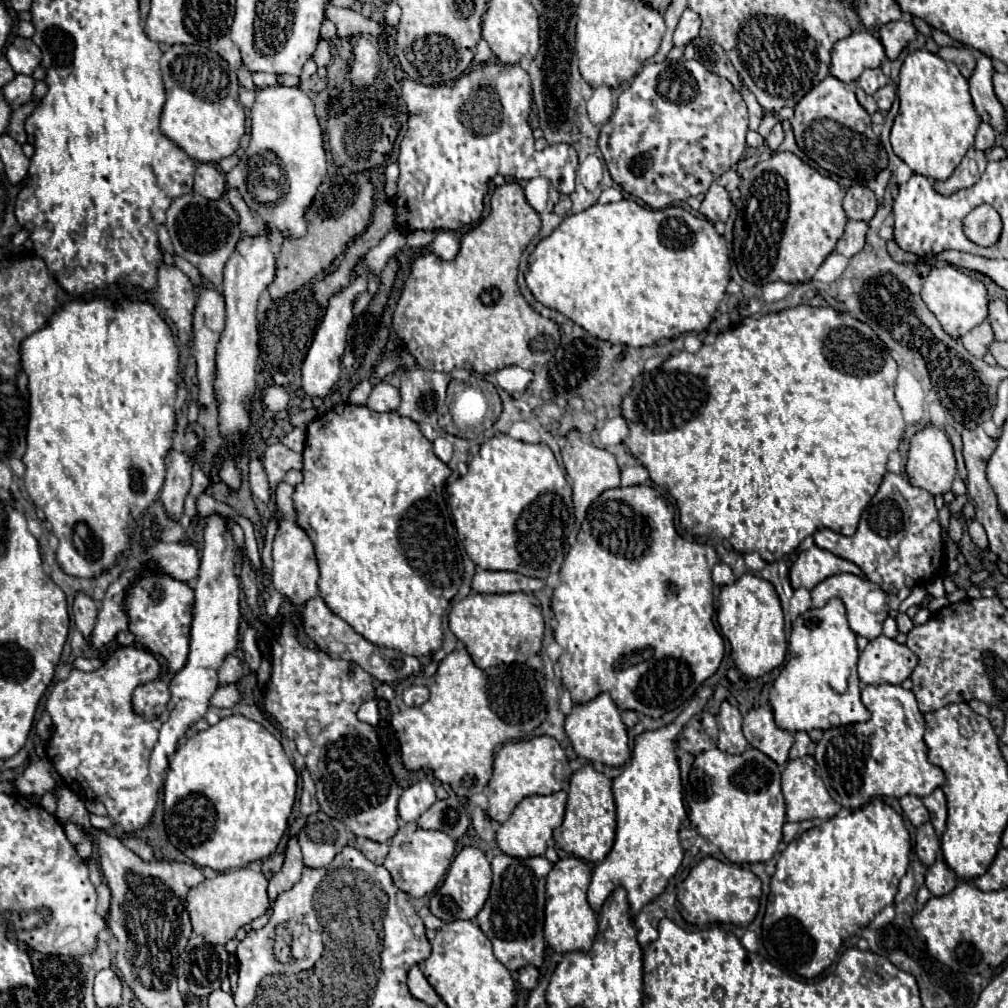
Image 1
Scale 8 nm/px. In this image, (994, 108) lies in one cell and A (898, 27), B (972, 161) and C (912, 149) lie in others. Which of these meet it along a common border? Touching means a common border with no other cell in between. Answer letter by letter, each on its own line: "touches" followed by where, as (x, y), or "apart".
A: apart
B: apart
C: touches (972, 101)

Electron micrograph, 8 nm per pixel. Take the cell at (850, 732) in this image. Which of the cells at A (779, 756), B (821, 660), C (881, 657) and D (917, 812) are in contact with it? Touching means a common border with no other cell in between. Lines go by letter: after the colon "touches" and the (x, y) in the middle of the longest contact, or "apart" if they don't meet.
A: apart
B: touches (856, 722)
C: touches (881, 684)
D: touches (911, 794)

